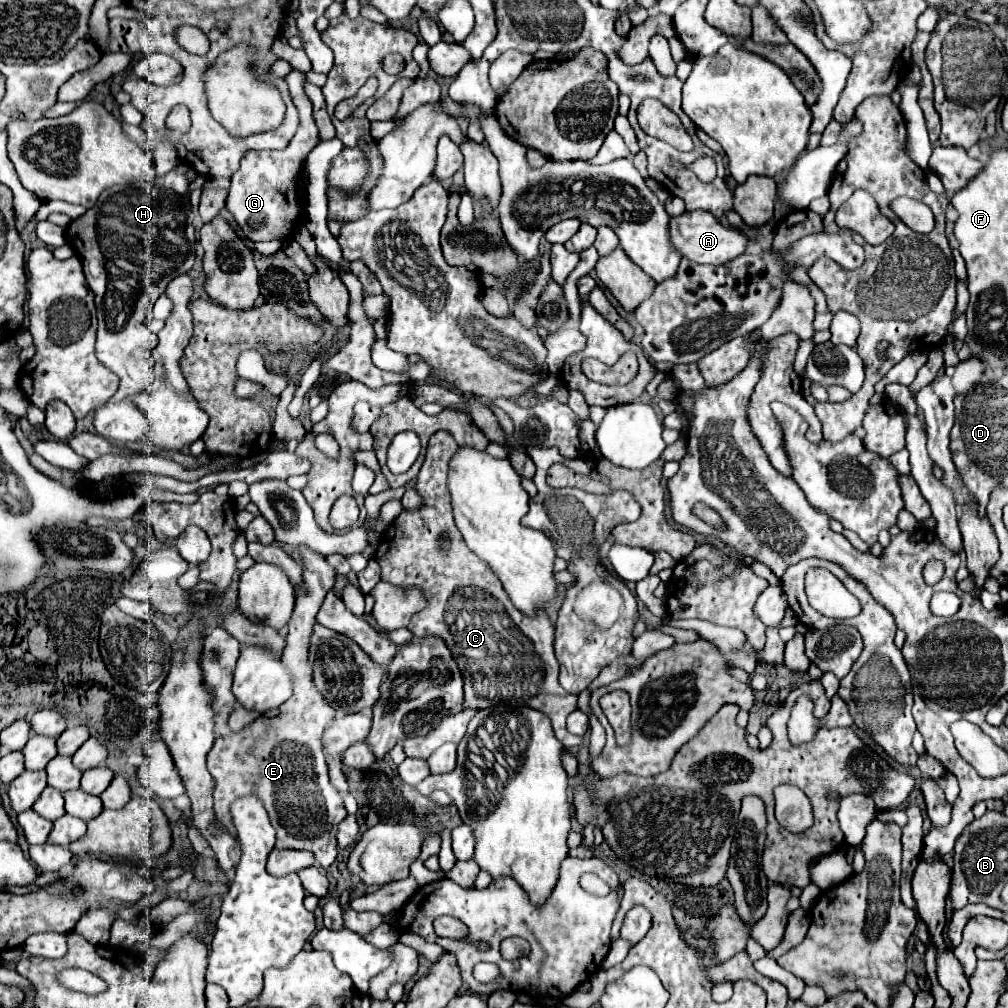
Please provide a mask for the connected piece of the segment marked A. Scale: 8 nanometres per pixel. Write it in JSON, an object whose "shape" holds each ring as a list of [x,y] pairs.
{"shape":[[[695,210],[695,212],[683,212],[681,216],[673,216],[669,222],[669,232],[671,232],[671,246],[681,252],[683,258],[697,262],[697,264],[725,264],[739,254],[745,252],[747,246],[747,236],[723,226],[711,212],[705,210]]]}

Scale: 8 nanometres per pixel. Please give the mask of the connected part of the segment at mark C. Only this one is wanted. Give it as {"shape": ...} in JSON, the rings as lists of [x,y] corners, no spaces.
{"shape":[[[435,432],[429,438],[427,452],[423,466],[417,476],[415,490],[421,496],[423,504],[417,510],[405,510],[387,526],[379,536],[379,546],[375,552],[375,560],[381,564],[381,580],[395,584],[399,588],[419,588],[427,596],[427,608],[423,612],[417,612],[415,618],[411,618],[409,630],[415,638],[423,636],[439,636],[451,648],[451,654],[455,656],[455,662],[459,664],[459,670],[463,674],[465,682],[465,706],[473,710],[481,710],[487,706],[495,706],[501,702],[509,702],[513,706],[529,706],[535,710],[543,710],[551,718],[555,738],[565,748],[575,748],[581,744],[579,736],[573,736],[565,728],[565,716],[569,716],[573,710],[577,710],[577,696],[569,694],[559,686],[559,662],[553,652],[555,642],[555,626],[545,610],[535,612],[535,616],[527,616],[519,612],[507,592],[503,592],[503,586],[499,584],[499,578],[491,572],[491,568],[475,554],[471,552],[461,532],[455,526],[453,510],[451,510],[451,496],[447,490],[447,464],[449,458],[455,454],[459,446],[455,444],[453,436],[449,432]]]}

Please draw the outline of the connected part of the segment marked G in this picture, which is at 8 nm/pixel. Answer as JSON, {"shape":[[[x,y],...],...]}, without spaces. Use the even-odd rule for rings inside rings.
{"shape":[[[291,70],[285,76],[285,82],[289,86],[293,104],[301,118],[297,134],[291,138],[285,150],[248,151],[241,160],[241,168],[231,178],[231,188],[227,196],[227,210],[233,214],[241,232],[251,242],[283,240],[287,234],[293,232],[289,228],[295,228],[295,226],[289,226],[289,224],[295,224],[293,220],[295,218],[301,220],[301,216],[305,214],[307,194],[305,194],[305,182],[303,182],[303,164],[307,160],[307,154],[321,142],[317,134],[319,132],[317,124],[313,120],[311,100],[307,100],[303,92],[305,76],[297,70]],[[299,176],[301,176],[301,184],[299,184]],[[299,196],[301,196],[301,204],[299,204]]]}

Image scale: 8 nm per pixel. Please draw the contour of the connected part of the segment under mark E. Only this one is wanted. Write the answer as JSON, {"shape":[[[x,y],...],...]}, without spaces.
{"shape":[[[299,548],[301,556],[303,556],[303,578],[305,584],[303,588],[297,588],[297,602],[295,602],[295,610],[293,616],[289,620],[289,636],[287,636],[287,646],[283,652],[283,664],[287,664],[287,670],[293,676],[293,696],[281,704],[279,708],[261,714],[257,720],[253,720],[251,724],[247,724],[241,732],[231,732],[225,734],[221,738],[215,740],[211,752],[207,754],[207,768],[211,772],[211,776],[217,782],[215,788],[215,822],[235,834],[235,828],[231,824],[231,812],[229,806],[235,802],[235,798],[241,796],[257,796],[263,800],[265,810],[269,814],[269,820],[273,824],[273,828],[277,830],[277,842],[275,848],[293,848],[293,850],[309,850],[315,854],[315,860],[319,866],[329,868],[335,858],[337,858],[337,824],[347,816],[347,810],[343,806],[343,796],[339,794],[339,790],[329,782],[329,774],[327,774],[327,764],[325,764],[325,756],[321,750],[321,736],[323,730],[331,724],[331,720],[335,718],[335,710],[323,700],[323,696],[315,690],[313,686],[313,666],[309,662],[309,638],[313,634],[313,624],[315,624],[315,616],[317,610],[325,598],[325,594],[333,588],[335,584],[335,570],[325,562],[325,558],[317,552],[311,552],[307,548]]]}

